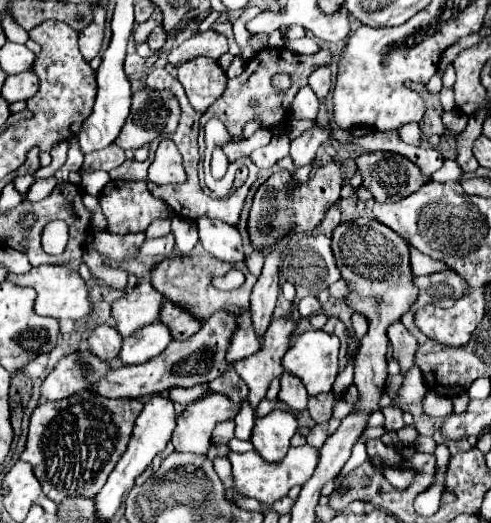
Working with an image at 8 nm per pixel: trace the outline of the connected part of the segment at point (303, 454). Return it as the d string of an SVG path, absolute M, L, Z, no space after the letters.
M310 445L290 447L284 461L278 461L278 463L262 461L262 457L256 451L246 451L246 453L230 451L228 461L232 463L232 479L234 479L232 489L228 489L228 501L232 501L234 491L238 491L244 497L258 499L262 505L272 505L274 501L286 497L294 485L304 485L312 477L318 461L318 449L312 449Z

